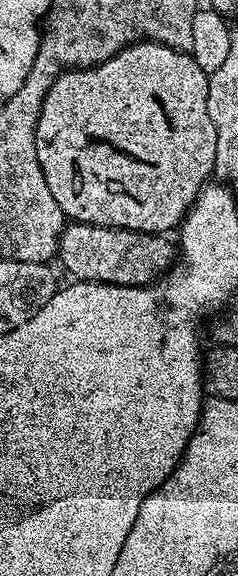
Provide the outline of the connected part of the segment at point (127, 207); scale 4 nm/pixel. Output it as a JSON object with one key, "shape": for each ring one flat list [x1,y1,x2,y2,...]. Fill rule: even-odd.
{"shape":[[134,42,124,47,116,56,104,60,95,66,71,68,63,72,48,88,48,96,44,96,42,111,38,113,36,124,36,160,40,160,40,168,44,172,44,180,48,180,48,189,56,204,66,214,67,219,75,222,87,222,97,226,115,226,121,230,135,230,145,234,165,235,166,230,173,231,181,227,182,219,190,211,202,187,211,181,215,173,216,160,216,128,212,124,212,116,208,116,208,75,196,64,196,60,185,50,173,50,159,42]]}

